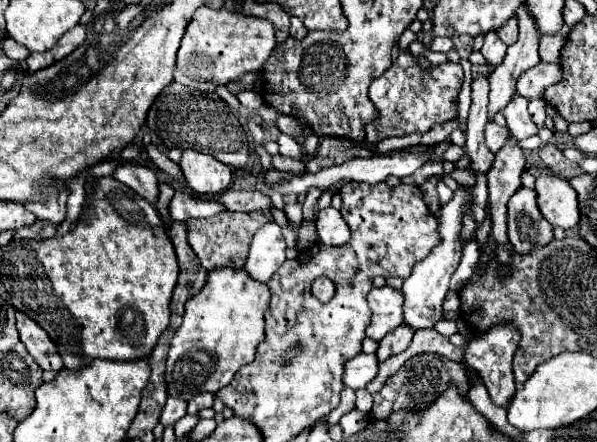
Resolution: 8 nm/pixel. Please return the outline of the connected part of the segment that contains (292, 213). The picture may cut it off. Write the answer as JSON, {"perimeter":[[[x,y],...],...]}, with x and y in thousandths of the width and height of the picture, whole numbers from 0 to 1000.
{"perimeter":[[[503,459],[497,462],[479,462],[476,480],[486,500],[492,507],[503,507],[508,498],[506,489],[506,464]]]}

